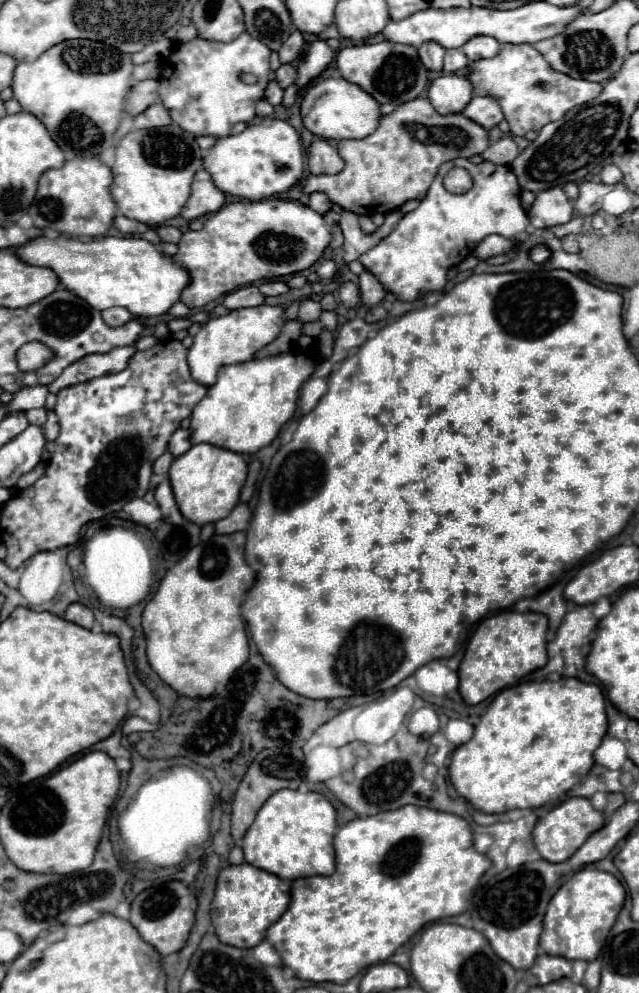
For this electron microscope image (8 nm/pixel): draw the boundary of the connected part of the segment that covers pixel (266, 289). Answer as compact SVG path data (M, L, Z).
M276 280L276 282L262 282L258 288L260 288L260 292L264 296L280 296L280 294L286 294L290 290L290 286L286 282L280 282L280 280Z

